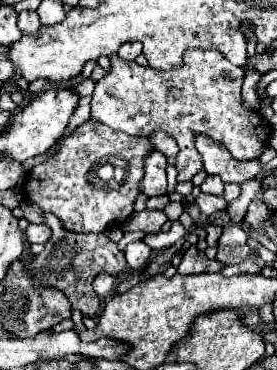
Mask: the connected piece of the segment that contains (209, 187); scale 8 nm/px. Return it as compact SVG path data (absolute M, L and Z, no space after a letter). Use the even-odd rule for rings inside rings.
M217 175L207 177L205 183L201 185L201 191L207 195L223 195L223 189L225 189L225 185L221 183L221 179L217 179Z

